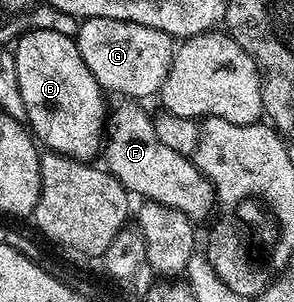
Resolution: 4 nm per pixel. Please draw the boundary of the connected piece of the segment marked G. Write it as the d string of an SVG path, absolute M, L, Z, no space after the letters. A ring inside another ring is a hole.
M91 17L80 20L75 36L77 48L83 57L87 69L99 81L101 90L106 93L114 91L117 95L130 95L130 100L145 101L148 95L156 96L161 90L163 81L171 69L173 52L175 50L174 36L163 33L160 29L151 29L147 25L139 25L131 21L115 21L111 17Z

